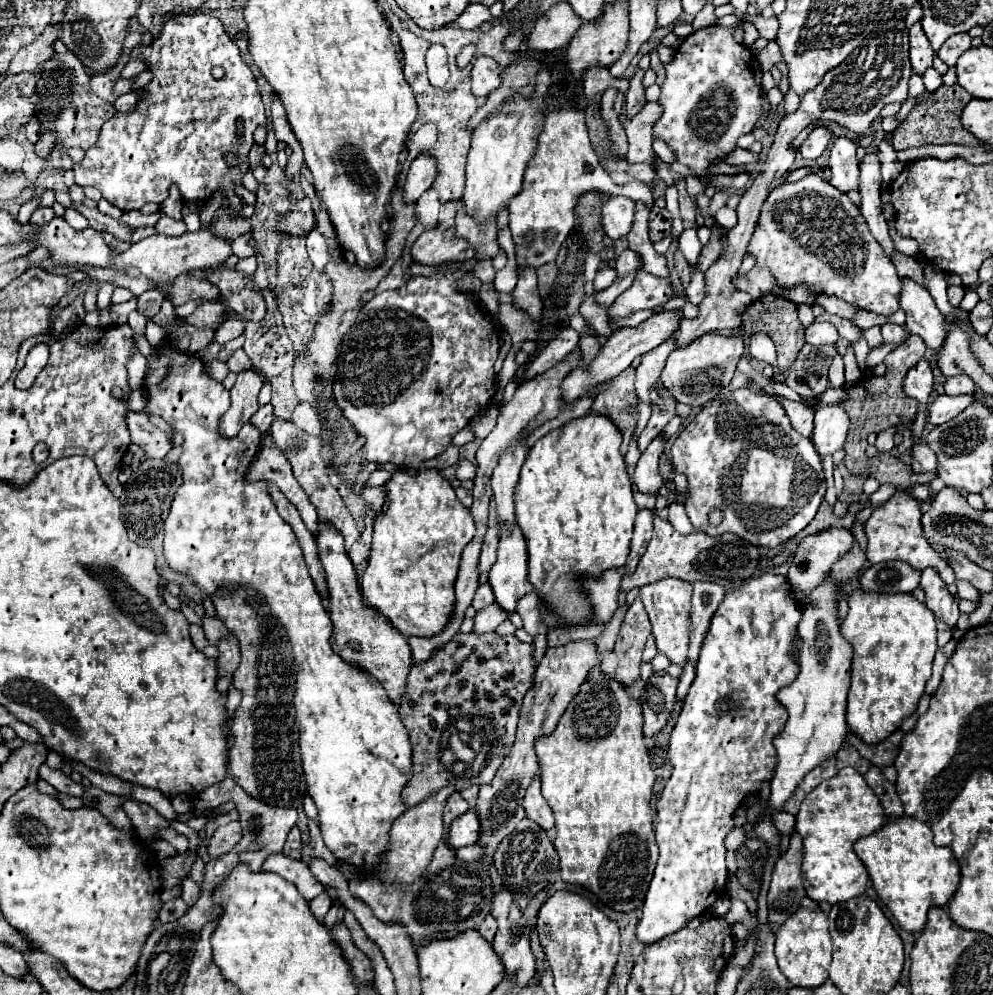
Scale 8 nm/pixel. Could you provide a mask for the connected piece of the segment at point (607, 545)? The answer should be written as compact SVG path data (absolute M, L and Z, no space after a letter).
M598 414L574 418L566 426L548 432L530 448L516 486L516 522L528 542L528 582L566 628L588 626L592 622L590 600L582 588L584 576L598 578L608 568L624 566L630 552L638 508L632 498L632 484L620 454L620 444L622 434L606 418L598 418Z

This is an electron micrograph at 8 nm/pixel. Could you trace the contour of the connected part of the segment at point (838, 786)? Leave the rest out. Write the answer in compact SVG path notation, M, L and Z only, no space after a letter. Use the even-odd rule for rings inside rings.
M842 768L838 774L820 786L816 786L802 802L800 812L796 816L796 832L804 838L804 862L802 862L802 874L804 874L804 888L808 898L822 902L826 900L828 904L840 904L846 902L854 896L864 894L866 884L868 884L868 870L862 864L862 860L854 852L854 842L862 836L870 836L878 832L886 822L886 814L882 810L882 804L878 796L870 790L866 784L864 776L856 772L854 768Z

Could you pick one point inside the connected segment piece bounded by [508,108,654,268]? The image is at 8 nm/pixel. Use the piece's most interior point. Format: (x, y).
(564, 166)

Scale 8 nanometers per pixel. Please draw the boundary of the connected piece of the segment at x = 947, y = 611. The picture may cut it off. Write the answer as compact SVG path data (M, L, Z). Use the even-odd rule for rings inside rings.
M932 568L922 572L920 588L926 594L926 602L924 604L934 612L934 616L938 620L942 620L944 624L948 624L950 628L954 628L956 622L958 622L958 616L960 616L958 600L948 592L946 584L942 582L942 578Z

